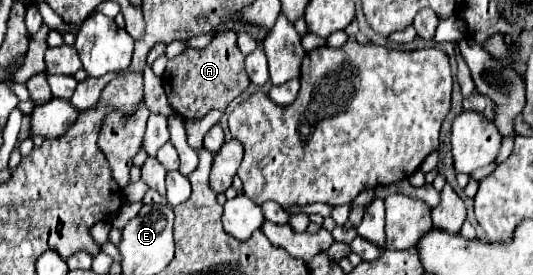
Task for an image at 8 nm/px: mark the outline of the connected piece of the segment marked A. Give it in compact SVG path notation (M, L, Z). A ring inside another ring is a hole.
M220 30L214 40L202 50L186 50L180 56L168 60L162 76L164 88L174 110L184 118L202 118L210 110L226 110L226 106L246 90L250 84L244 70L244 54L236 44L236 32Z

